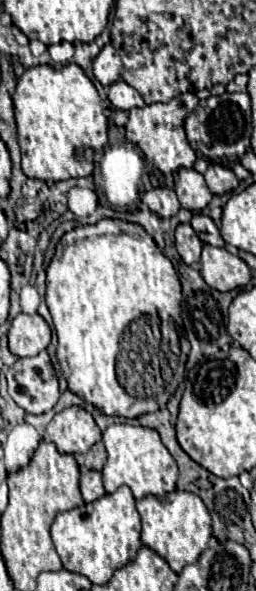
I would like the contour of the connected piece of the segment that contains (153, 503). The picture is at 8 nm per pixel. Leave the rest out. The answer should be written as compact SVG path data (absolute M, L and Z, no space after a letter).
M173 492L165 498L143 498L137 502L137 512L143 524L141 544L161 556L175 574L179 574L185 566L195 564L207 550L207 542L211 538L211 516L195 494Z

